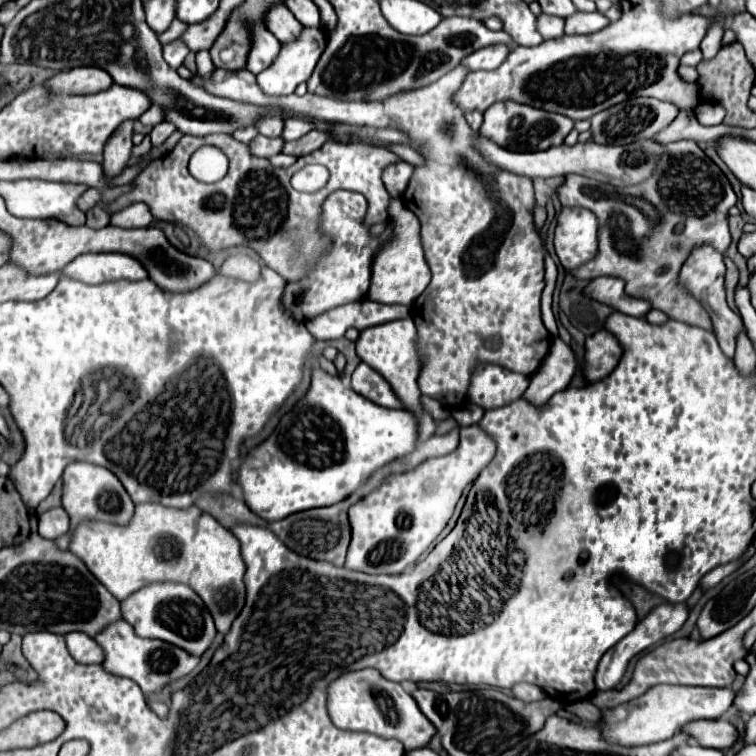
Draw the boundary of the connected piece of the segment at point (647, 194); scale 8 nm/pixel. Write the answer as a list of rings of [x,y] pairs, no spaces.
[[[695,141],[669,143],[667,155],[647,181],[633,187],[613,189],[583,175],[567,175],[555,191],[563,207],[587,207],[599,219],[597,253],[571,275],[585,281],[601,275],[619,277],[625,281],[627,295],[645,299],[663,313],[667,305],[671,309],[673,297],[679,307],[679,269],[691,249],[709,243],[723,253],[729,247],[727,211],[737,203],[723,171]]]

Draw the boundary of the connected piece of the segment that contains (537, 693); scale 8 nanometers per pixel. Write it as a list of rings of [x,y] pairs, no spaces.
[[[517,683],[513,687],[513,695],[521,701],[539,701],[545,697],[543,689],[537,687],[537,685],[529,685],[529,683]]]

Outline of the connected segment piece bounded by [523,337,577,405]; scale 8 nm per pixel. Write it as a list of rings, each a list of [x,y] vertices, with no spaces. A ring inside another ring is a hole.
[[[557,337],[551,345],[549,355],[541,363],[539,371],[531,375],[529,379],[531,383],[527,391],[523,393],[523,399],[527,399],[529,403],[537,403],[537,405],[547,403],[547,399],[551,399],[553,393],[569,385],[571,377],[575,375],[575,369],[577,369],[577,363],[575,363],[573,351],[569,349],[569,345],[565,345]]]

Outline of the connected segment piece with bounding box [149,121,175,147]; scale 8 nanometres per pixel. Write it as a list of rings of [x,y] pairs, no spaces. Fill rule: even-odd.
[[[163,121],[163,123],[159,123],[159,125],[155,125],[153,127],[153,131],[149,133],[149,137],[151,137],[151,143],[153,143],[153,147],[157,147],[157,145],[161,145],[171,133],[175,131],[175,127],[171,127],[171,123],[167,123],[167,121]]]

